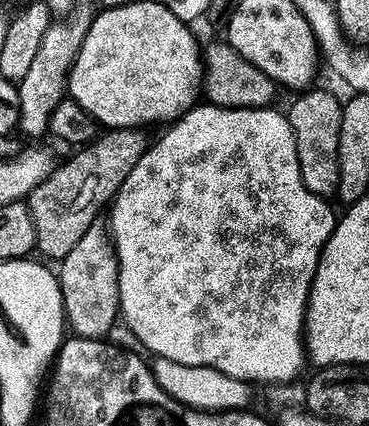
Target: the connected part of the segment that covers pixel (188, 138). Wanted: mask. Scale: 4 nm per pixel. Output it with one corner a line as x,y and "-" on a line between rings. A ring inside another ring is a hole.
198,104
187,110
167,130
170,131
155,146
153,143
147,148
132,172
128,172
108,210
108,233
118,257
118,304
121,321
126,321
135,340
143,346
141,349
151,350
154,358
176,360
176,364
216,368
216,372
224,372
224,376
232,376
251,384
295,381
302,370
302,358
304,362
304,323
306,302
310,299
310,285
318,267
320,252
328,236
332,236
334,231
336,213
334,214
327,199
304,188
304,180
300,176
300,160
296,156
296,136
292,132
289,117
283,111
281,114
278,108
241,110

